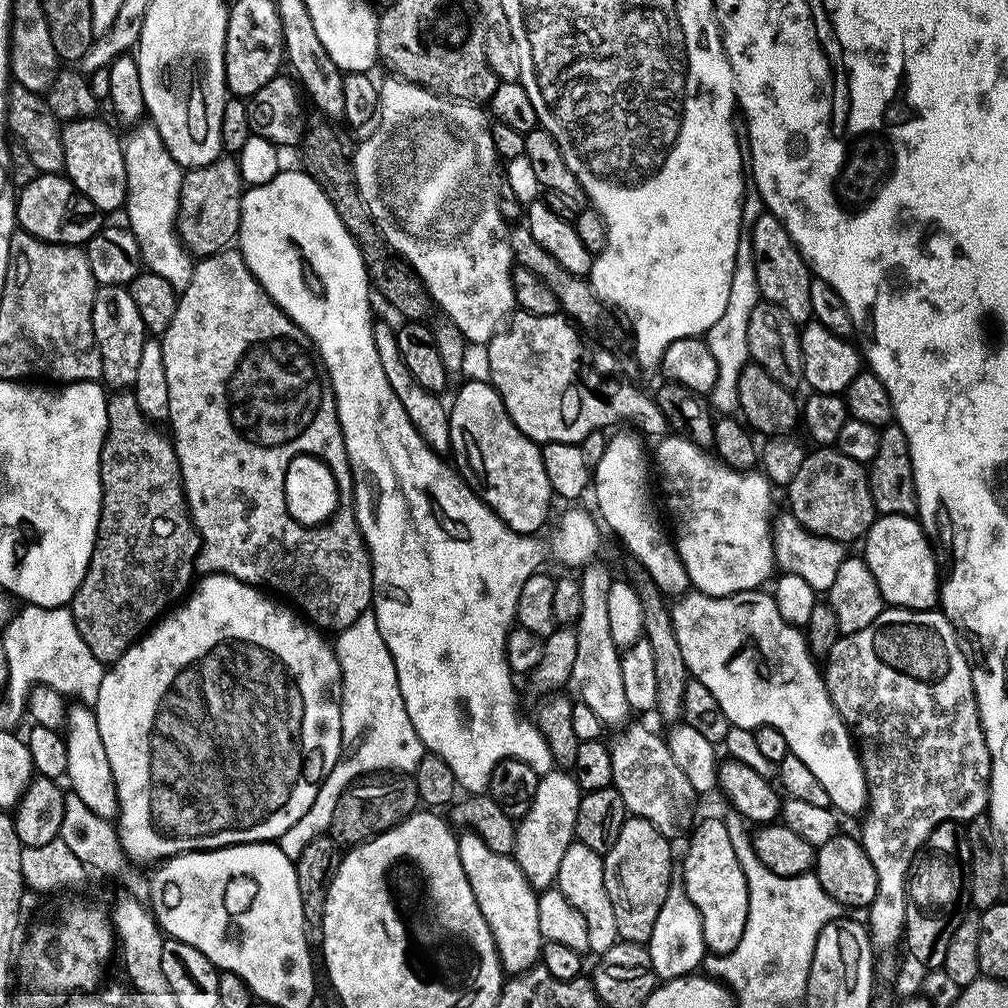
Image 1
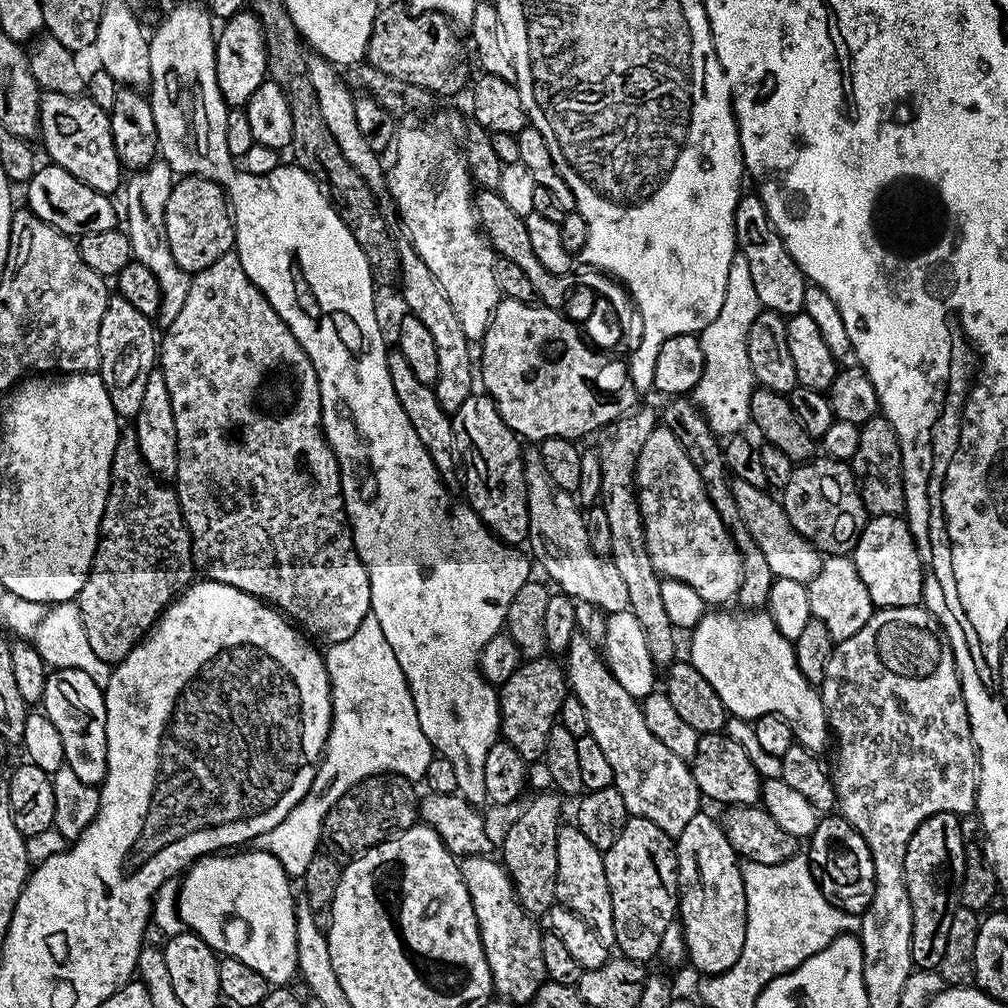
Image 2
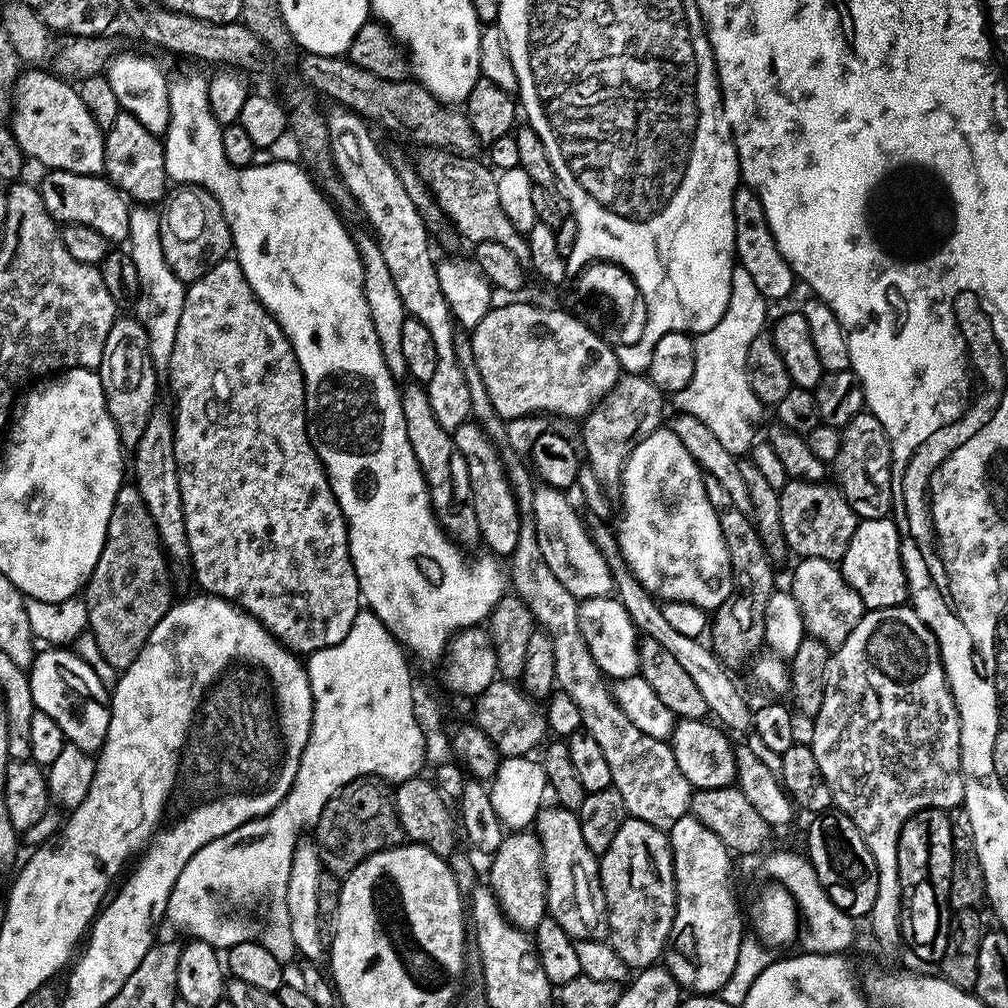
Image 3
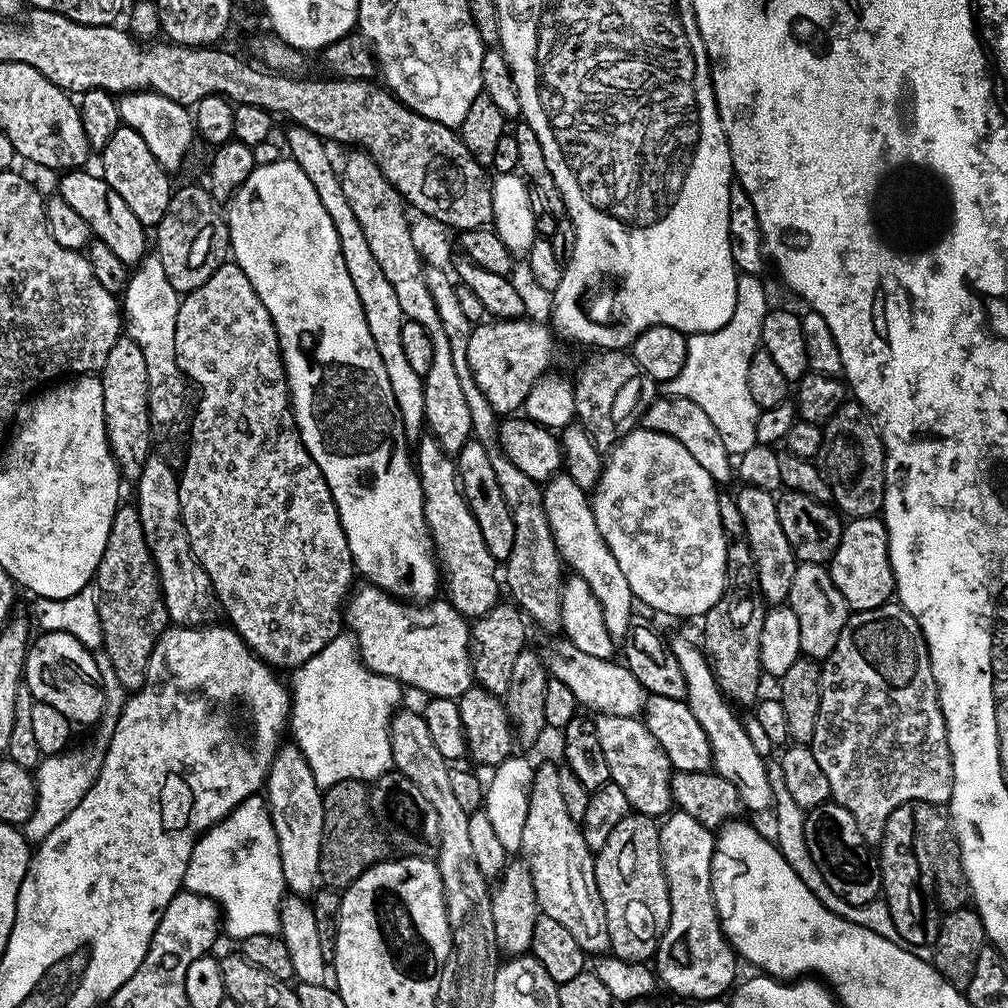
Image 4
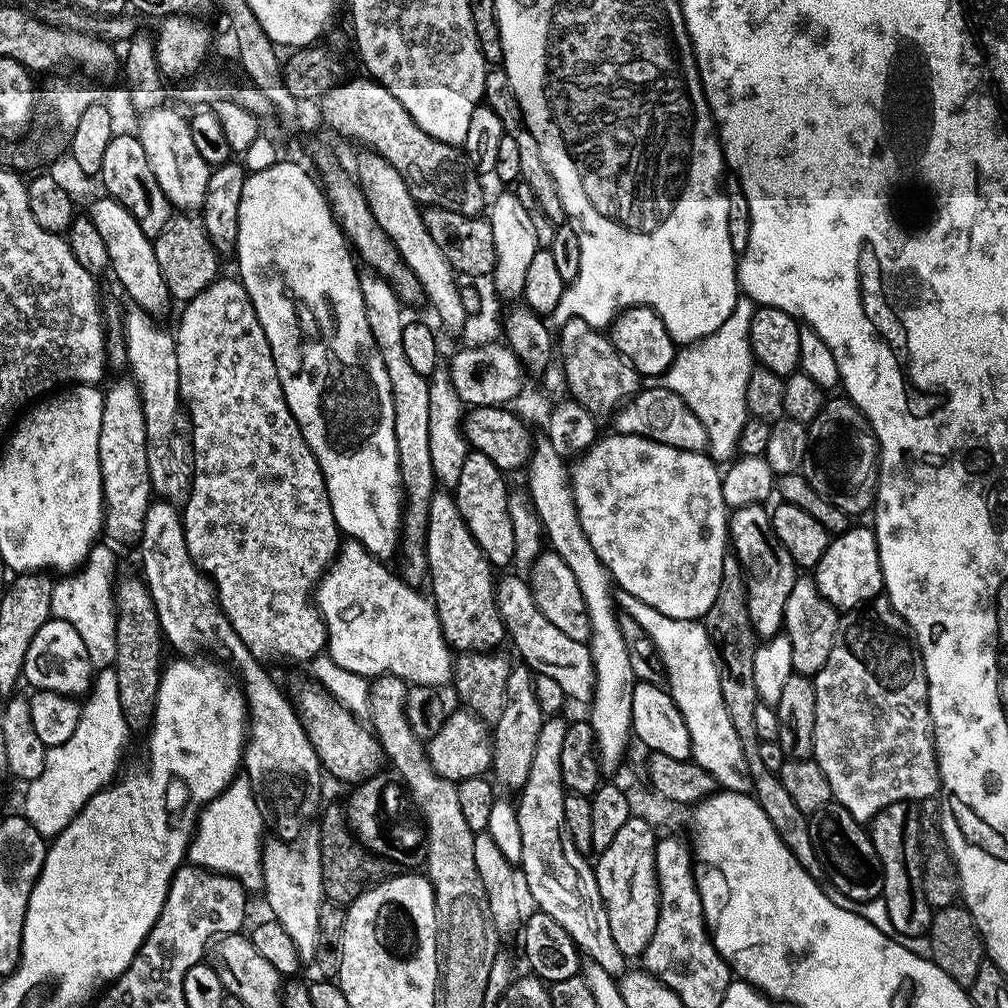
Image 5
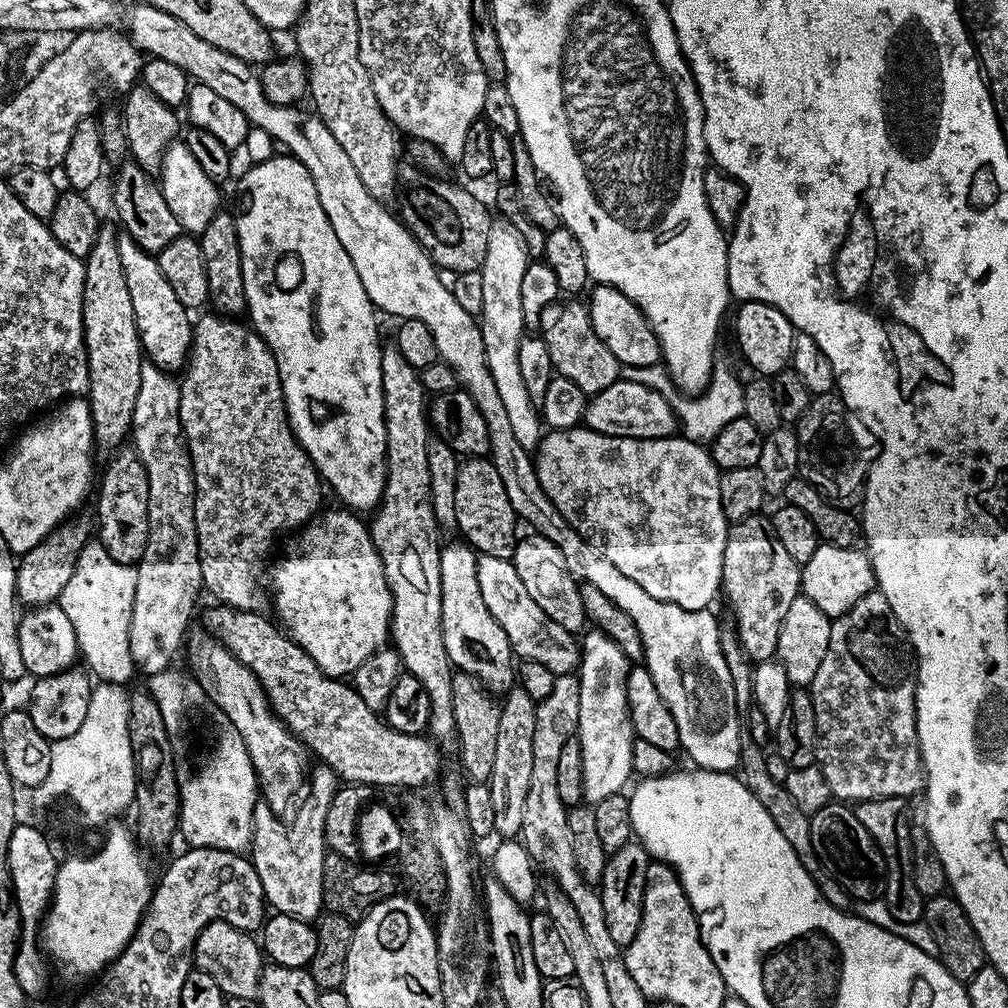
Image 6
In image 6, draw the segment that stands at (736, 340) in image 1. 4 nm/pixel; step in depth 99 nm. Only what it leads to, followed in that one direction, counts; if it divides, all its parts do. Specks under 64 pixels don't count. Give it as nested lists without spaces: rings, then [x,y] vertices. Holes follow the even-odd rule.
[[[660,366],[633,368],[630,379],[634,382],[642,382],[660,392],[662,398],[670,402],[670,406],[677,414],[678,428],[683,439],[692,440],[695,444],[711,445],[712,439],[719,434],[722,426],[734,422],[734,418],[744,414],[744,384],[728,368],[717,367],[712,373],[712,379],[709,380],[707,388],[693,396],[681,392],[672,381],[672,377]]]

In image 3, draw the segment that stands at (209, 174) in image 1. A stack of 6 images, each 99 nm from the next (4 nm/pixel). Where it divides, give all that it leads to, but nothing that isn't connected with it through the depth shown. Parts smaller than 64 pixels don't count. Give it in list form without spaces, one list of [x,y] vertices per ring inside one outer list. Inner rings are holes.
[[[180,186],[175,191],[163,201],[160,212],[162,254],[166,254],[166,262],[178,279],[185,282],[200,280],[229,255],[232,231],[224,217],[224,208],[218,206],[213,193],[199,186]]]

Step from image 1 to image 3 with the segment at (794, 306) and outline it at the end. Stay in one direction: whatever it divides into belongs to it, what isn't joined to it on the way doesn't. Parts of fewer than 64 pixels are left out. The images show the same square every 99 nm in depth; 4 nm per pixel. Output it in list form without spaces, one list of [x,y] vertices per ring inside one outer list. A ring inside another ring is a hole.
[[[747,186],[737,187],[734,194],[734,242],[736,243],[735,259],[739,267],[745,268],[752,281],[762,290],[765,300],[775,302],[784,300],[792,292],[792,287],[798,284],[798,277],[792,267],[786,262],[782,250],[778,250],[778,242],[766,222],[766,210],[754,194],[754,190]]]

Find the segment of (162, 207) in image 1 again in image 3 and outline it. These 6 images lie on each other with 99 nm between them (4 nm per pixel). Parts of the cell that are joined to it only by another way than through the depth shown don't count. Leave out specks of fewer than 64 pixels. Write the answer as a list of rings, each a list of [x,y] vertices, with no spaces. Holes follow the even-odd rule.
[[[136,206],[128,213],[130,230],[126,241],[126,251],[132,257],[134,267],[138,269],[140,297],[134,305],[134,315],[140,325],[148,331],[150,358],[157,373],[167,373],[170,366],[170,354],[174,354],[174,338],[178,330],[178,318],[182,318],[184,309],[185,281],[178,279],[174,270],[162,254],[160,241],[160,212],[152,206]]]

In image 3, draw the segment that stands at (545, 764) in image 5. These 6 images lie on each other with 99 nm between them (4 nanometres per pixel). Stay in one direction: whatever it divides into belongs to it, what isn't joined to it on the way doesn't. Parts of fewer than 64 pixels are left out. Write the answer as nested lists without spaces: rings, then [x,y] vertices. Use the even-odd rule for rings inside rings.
[[[544,806],[538,812],[534,831],[542,842],[544,855],[544,873],[548,883],[548,903],[551,905],[551,919],[557,920],[567,927],[573,940],[604,940],[608,934],[608,926],[603,915],[596,912],[572,912],[568,904],[603,905],[604,893],[600,890],[600,877],[596,871],[598,857],[586,846],[582,838],[582,826],[579,815],[571,808]]]

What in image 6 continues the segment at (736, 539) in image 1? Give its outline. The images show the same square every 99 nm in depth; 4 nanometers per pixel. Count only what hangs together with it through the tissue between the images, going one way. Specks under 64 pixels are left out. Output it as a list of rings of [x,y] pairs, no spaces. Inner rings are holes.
[[[577,426],[549,431],[541,439],[540,446],[534,453],[534,463],[538,474],[538,482],[542,482],[542,484],[646,484],[646,486],[650,486],[648,490],[656,490],[656,492],[650,494],[652,498],[656,498],[654,502],[662,504],[662,506],[668,506],[668,508],[664,508],[664,526],[666,528],[664,530],[652,530],[652,546],[610,546],[609,561],[614,562],[614,566],[618,566],[618,570],[622,570],[622,574],[626,574],[626,578],[638,582],[638,586],[642,586],[642,590],[646,590],[646,594],[650,594],[650,598],[658,598],[674,606],[682,606],[682,610],[705,610],[709,607],[708,603],[715,596],[718,596],[721,591],[722,558],[726,550],[730,521],[722,514],[722,502],[720,501],[721,469],[716,467],[715,462],[712,461],[711,451],[705,445],[695,444],[694,441],[683,439],[676,434],[657,440],[643,440],[642,438],[607,436],[606,434],[598,434],[594,429],[587,426]]]

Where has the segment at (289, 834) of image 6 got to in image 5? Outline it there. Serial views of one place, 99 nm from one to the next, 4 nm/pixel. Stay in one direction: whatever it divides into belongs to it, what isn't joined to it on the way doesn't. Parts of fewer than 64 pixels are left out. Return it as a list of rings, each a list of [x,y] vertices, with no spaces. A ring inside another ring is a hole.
[[[269,839],[260,853],[262,870],[262,893],[268,899],[271,919],[279,922],[282,930],[290,934],[290,942],[298,950],[301,961],[308,962],[316,956],[316,943],[322,940],[320,935],[320,905],[324,903],[324,883],[320,880],[320,866],[315,859],[295,852],[291,843]]]

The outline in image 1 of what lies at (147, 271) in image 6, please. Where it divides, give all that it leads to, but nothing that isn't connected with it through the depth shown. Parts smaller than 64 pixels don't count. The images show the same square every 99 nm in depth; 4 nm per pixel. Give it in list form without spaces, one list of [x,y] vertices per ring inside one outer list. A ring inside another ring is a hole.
[[[45,172],[37,175],[34,182],[30,182],[24,188],[19,189],[16,197],[16,222],[23,231],[36,236],[39,240],[45,240],[51,244],[71,244],[73,246],[87,245],[94,234],[98,234],[102,227],[102,213],[90,202],[72,184],[67,175],[57,174],[55,172]]]

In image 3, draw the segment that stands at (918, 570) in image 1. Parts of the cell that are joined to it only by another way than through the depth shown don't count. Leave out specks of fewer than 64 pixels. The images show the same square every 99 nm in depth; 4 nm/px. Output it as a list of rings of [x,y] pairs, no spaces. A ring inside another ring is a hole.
[[[883,516],[873,520],[860,520],[854,530],[854,538],[850,538],[850,546],[846,546],[846,554],[838,562],[838,567],[846,583],[855,590],[858,598],[862,598],[865,609],[899,608],[909,603],[908,579],[902,562],[900,532],[896,529],[895,519]]]

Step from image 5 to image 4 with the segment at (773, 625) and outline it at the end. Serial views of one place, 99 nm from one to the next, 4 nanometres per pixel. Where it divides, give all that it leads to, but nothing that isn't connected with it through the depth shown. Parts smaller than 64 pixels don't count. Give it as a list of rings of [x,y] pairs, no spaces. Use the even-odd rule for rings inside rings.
[[[749,484],[743,485],[739,490],[741,492],[735,493],[734,499],[738,506],[738,514],[742,514],[744,539],[750,542],[750,550],[754,554],[756,573],[760,583],[759,593],[765,601],[771,596],[787,601],[798,561],[794,550],[790,550],[790,542],[786,538],[786,533],[782,531],[782,525],[778,523],[776,496]]]

